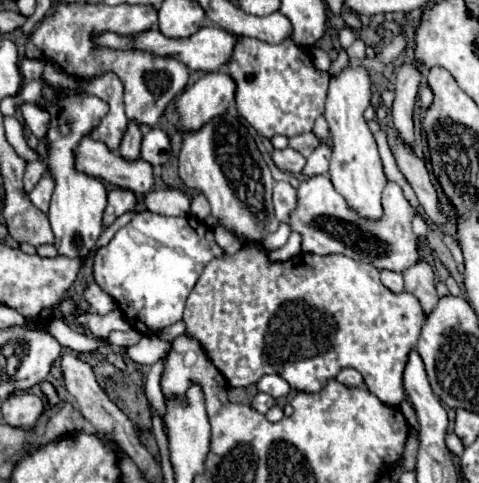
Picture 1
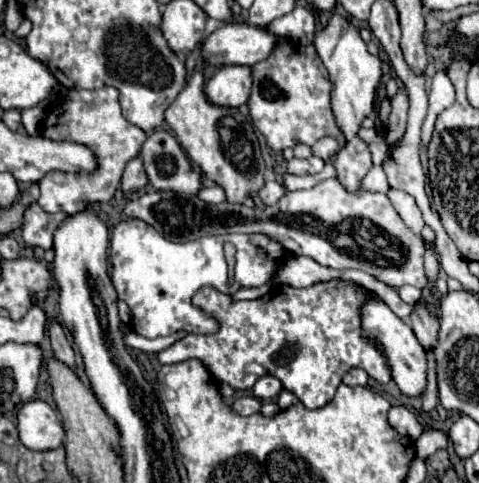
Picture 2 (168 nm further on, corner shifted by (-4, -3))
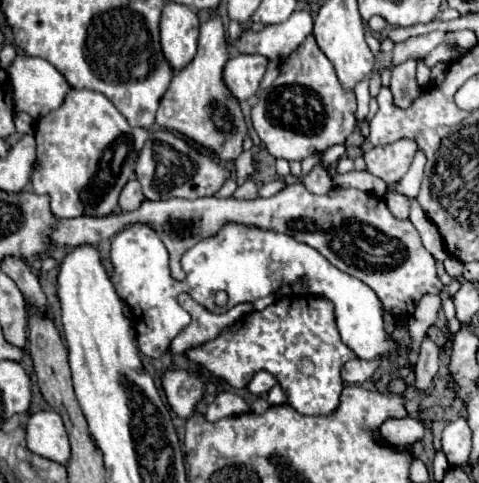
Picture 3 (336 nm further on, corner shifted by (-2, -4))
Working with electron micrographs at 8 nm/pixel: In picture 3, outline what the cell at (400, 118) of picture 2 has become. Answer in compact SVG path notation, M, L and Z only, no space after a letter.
M414 56L414 58L398 64L396 68L392 68L389 88L394 94L394 104L400 108L408 108L420 92L420 86L416 84L418 64L420 64L420 58Z

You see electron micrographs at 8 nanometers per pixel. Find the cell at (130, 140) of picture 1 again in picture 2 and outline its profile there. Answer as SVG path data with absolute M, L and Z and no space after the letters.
M138 155L136 159L130 159L126 163L126 169L124 169L124 175L122 175L122 189L126 193L134 193L134 191L142 189L146 183L148 183L148 177L146 177L142 159Z

